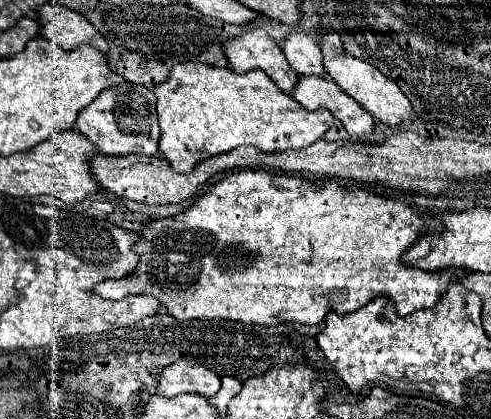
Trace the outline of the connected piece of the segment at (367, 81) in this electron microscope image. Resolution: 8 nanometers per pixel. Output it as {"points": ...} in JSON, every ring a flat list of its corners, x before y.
{"points":[[325,35,323,37,323,65,325,71,331,75,331,79,355,101,359,101,375,119,385,123,387,127,399,127,407,119,415,119,415,111,409,103,409,99,401,93,399,85,391,79,387,79,379,69,375,69,371,63,365,63,361,59,355,59,345,53,341,41,337,35]]}

